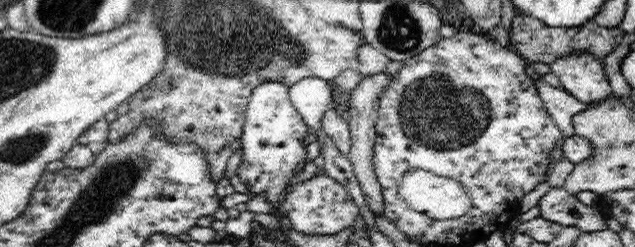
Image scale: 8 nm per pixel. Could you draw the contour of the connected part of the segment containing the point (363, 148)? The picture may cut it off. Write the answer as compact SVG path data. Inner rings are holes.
M384 72L373 77L361 77L359 84L357 84L352 90L352 93L348 96L351 116L347 117L347 121L350 127L352 146L346 155L346 159L353 165L354 174L357 176L368 207L372 212L379 212L379 214L384 214L384 208L382 189L380 188L378 176L375 175L373 164L374 141L376 136L375 126L378 117L380 92L384 88L387 88L387 85L393 77L393 74L385 74Z

